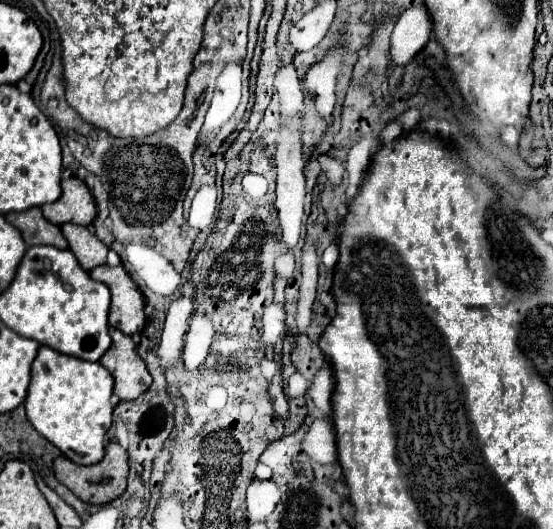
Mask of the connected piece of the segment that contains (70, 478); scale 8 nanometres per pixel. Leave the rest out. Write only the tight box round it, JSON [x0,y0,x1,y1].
[53,441,129,505]

